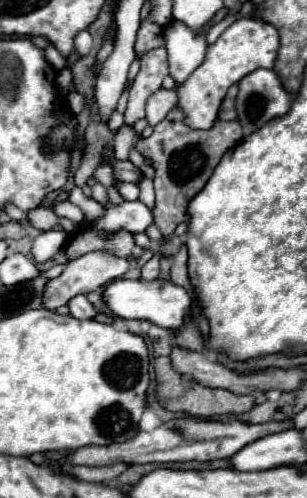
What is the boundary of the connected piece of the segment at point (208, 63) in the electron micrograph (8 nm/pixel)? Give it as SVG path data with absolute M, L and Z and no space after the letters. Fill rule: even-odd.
M241 18L241 20L233 22L217 38L217 42L207 48L203 64L195 68L195 72L187 78L185 84L177 86L177 92L179 92L177 106L181 106L185 110L189 126L193 126L195 130L211 128L217 118L221 100L225 98L229 86L237 84L245 74L249 74L257 68L273 68L277 50L279 50L279 34L273 24L261 22L255 18Z

